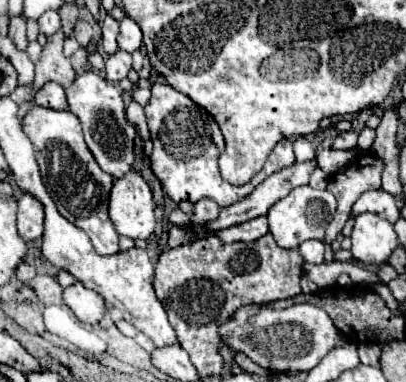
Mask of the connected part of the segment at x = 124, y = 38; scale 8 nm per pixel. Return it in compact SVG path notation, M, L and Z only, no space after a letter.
M125 16L125 18L121 20L121 28L119 28L119 36L117 36L117 44L119 44L119 48L131 54L131 52L139 50L139 46L141 46L141 38L143 38L141 28L139 28L131 18Z

